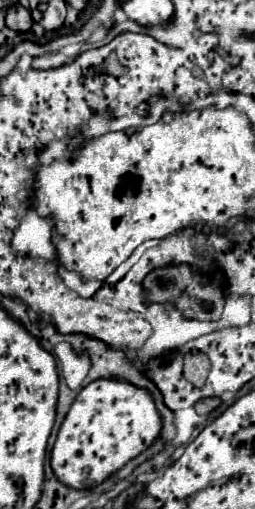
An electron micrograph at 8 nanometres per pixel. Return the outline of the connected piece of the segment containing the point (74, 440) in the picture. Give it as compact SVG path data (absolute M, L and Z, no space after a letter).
M92 381L76 395L76 401L60 425L50 465L64 485L90 489L148 449L158 437L160 427L162 419L148 391L124 385L124 381Z

